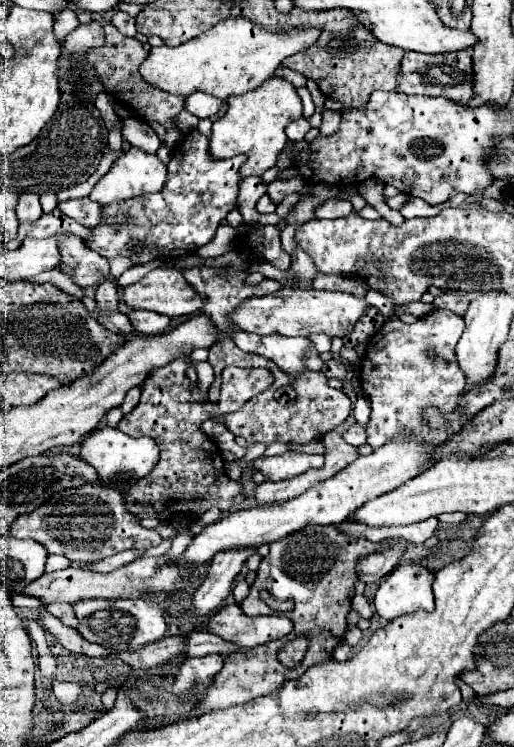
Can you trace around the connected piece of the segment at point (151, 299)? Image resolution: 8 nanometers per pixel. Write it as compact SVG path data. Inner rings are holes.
M156 268L148 276L144 276L140 282L128 286L122 290L122 298L128 308L142 308L142 310L152 310L160 312L168 318L178 318L178 316L188 316L194 312L200 312L204 306L204 296L184 280L182 272L176 268Z

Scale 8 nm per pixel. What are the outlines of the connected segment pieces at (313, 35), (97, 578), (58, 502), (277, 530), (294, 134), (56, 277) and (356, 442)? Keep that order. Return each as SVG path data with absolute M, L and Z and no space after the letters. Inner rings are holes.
M228 18L176 48L152 48L148 58L140 64L140 76L150 86L156 86L158 90L182 98L188 98L194 92L206 92L220 100L226 100L228 96L246 94L258 88L272 76L272 72L280 66L286 56L296 54L306 46L312 46L318 36L320 30L316 28L292 28L288 32L276 34L272 30L252 24L246 18Z
M154 556L154 558L140 558L128 566L122 566L110 574L96 574L90 570L76 570L76 568L64 568L52 574L42 574L32 586L26 586L22 592L14 594L24 594L24 596L34 596L40 600L42 606L54 604L54 602L68 602L74 604L84 598L142 598L148 592L166 592L174 594L182 586L182 576L176 572L176 566L168 566L164 562L164 556Z
M84 484L80 488L54 494L30 514L18 516L10 524L10 534L16 538L32 538L50 554L62 554L68 560L78 562L96 562L130 548L146 550L162 542L156 530L142 528L140 520L124 508L122 494L118 490L100 484Z
M398 436L396 440L390 440L386 446L376 448L370 456L360 456L356 462L348 464L344 470L340 470L334 478L328 478L328 482L320 482L308 492L286 500L282 504L270 504L270 506L258 506L252 510L238 510L230 512L224 520L210 524L202 530L202 534L194 536L192 544L186 548L186 552L176 560L178 568L186 566L200 566L216 556L216 552L228 550L228 548L244 548L244 546L262 546L276 542L304 526L314 524L340 524L346 518L350 518L360 506L364 506L368 500L382 496L384 492L390 492L408 480L416 478L420 472L428 470L432 466L430 462L432 446L424 446L418 440L410 442L410 438Z
M298 118L296 122L292 122L292 124L286 126L286 136L288 136L288 140L296 142L296 140L302 140L308 130L310 130L308 120L306 118Z
M58 267L51 271L46 271L42 274L31 277L30 281L36 282L37 284L52 282L64 292L77 298L82 298L83 296L85 296L84 289L75 284L67 275L63 274Z
M354 424L352 428L348 428L348 430L344 432L344 440L346 440L348 444L352 444L352 446L362 446L362 444L366 444L366 428L360 426L360 424Z

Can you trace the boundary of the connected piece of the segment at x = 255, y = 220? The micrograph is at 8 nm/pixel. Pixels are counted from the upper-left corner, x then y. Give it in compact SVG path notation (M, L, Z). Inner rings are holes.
M250 176L250 178L242 178L240 182L240 198L238 198L238 210L244 218L244 222L250 225L277 225L278 216L272 214L258 214L256 212L256 202L260 196L266 194L266 184L262 184L262 180L258 176Z

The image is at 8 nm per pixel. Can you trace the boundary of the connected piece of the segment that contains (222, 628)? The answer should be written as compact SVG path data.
M228 604L210 616L206 630L240 648L254 648L278 640L292 630L292 622L282 616L246 616L238 604Z

